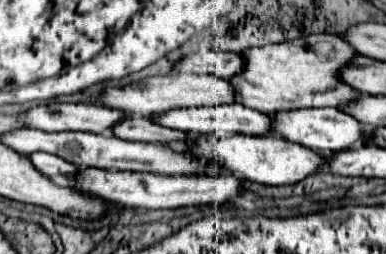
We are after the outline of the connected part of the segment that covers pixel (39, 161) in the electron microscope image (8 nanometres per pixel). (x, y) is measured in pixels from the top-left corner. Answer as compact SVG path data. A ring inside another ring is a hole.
M36 152L36 154L30 154L28 156L34 164L36 170L40 170L42 174L46 176L56 176L56 174L64 174L68 178L76 176L78 174L78 166L62 160L60 156L54 156L54 154L42 154L42 152Z

